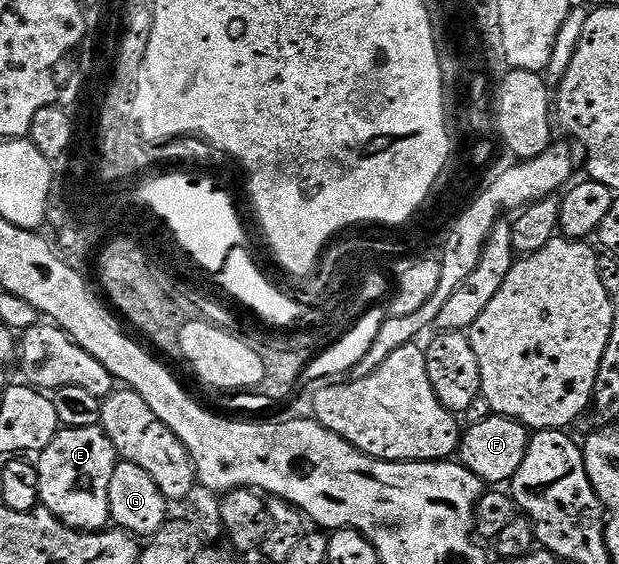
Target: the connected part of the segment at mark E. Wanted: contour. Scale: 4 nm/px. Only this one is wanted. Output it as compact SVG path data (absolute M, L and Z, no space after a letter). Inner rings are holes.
M100 427L62 428L36 458L39 501L67 527L99 533L110 524L111 471L119 458L111 439Z

